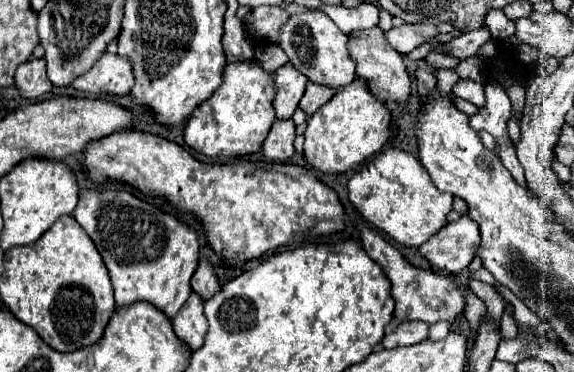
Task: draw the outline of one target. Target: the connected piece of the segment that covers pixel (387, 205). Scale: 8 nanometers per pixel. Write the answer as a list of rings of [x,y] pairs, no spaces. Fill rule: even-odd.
[[[397,148],[383,150],[369,160],[349,178],[347,188],[349,202],[359,210],[359,214],[377,230],[385,232],[397,244],[407,248],[419,248],[433,234],[437,234],[447,224],[447,214],[451,212],[453,202],[451,194],[435,188],[427,170],[413,154]]]

